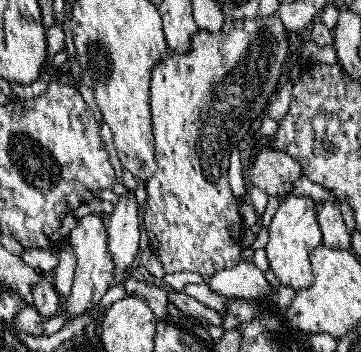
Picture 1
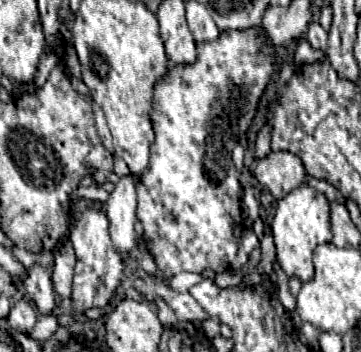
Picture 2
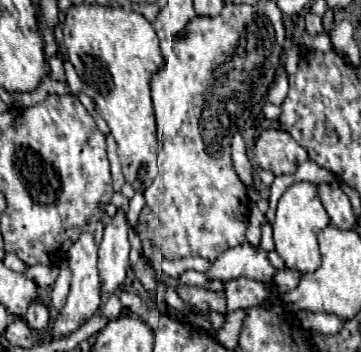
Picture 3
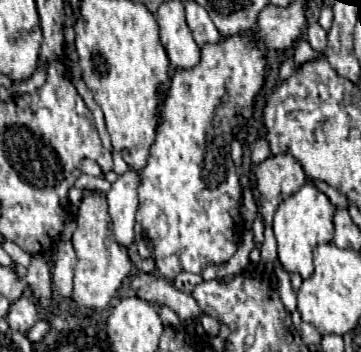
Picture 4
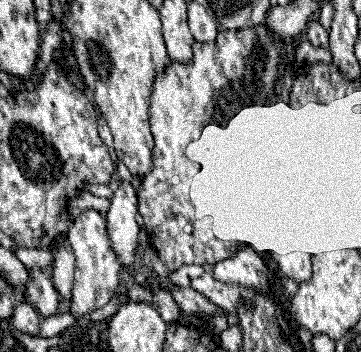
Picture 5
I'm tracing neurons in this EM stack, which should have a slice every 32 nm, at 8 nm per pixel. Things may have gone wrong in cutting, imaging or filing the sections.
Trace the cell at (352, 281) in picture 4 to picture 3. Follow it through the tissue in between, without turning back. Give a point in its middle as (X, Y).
(347, 280)

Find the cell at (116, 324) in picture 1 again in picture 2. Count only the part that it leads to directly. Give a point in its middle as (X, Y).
(133, 332)

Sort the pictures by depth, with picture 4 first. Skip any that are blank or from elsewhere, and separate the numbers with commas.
4, 2, 5, 1, 3

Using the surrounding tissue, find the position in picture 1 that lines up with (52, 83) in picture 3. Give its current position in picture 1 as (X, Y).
(55, 74)

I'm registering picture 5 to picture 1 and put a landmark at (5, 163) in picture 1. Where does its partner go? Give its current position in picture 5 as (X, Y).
(9, 158)

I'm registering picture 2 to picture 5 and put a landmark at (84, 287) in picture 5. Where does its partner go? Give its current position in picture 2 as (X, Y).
(82, 287)

